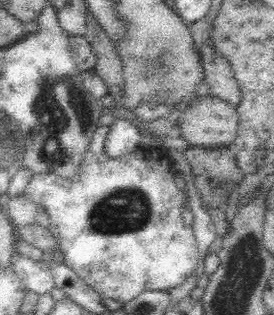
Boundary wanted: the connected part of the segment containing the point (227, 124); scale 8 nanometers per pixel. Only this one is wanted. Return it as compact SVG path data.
M203 93L178 118L180 136L189 146L205 149L231 147L237 136L238 112L233 105Z

